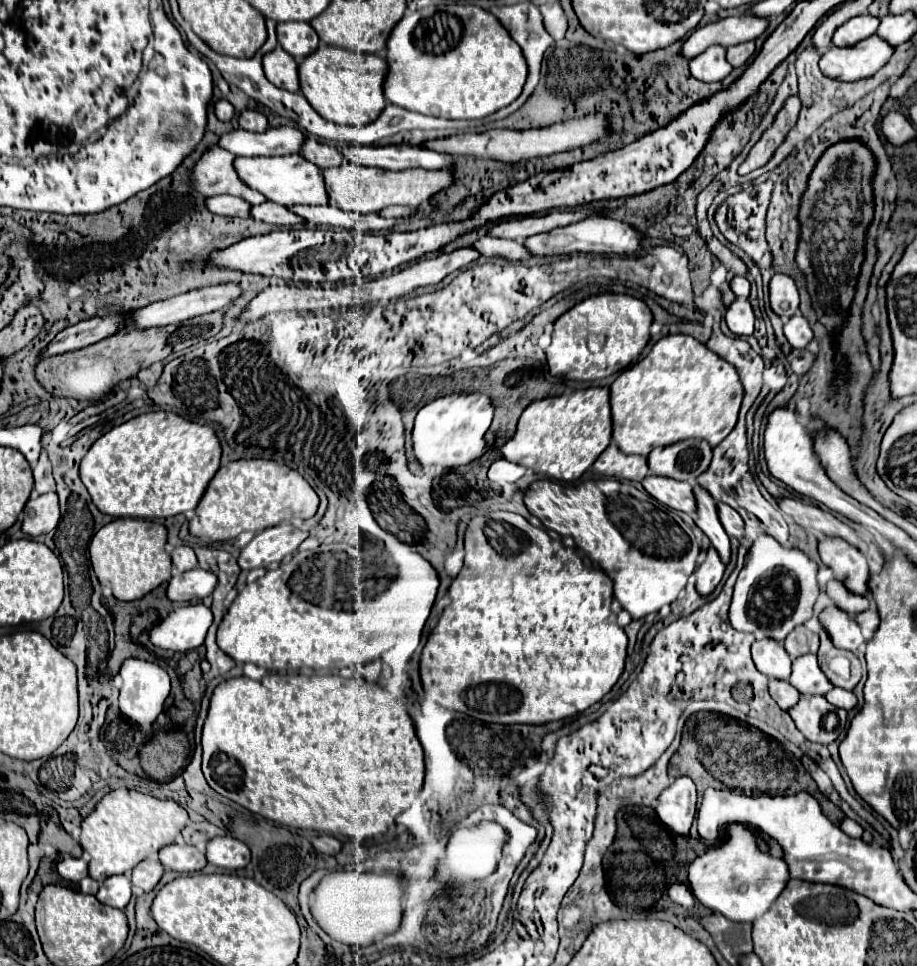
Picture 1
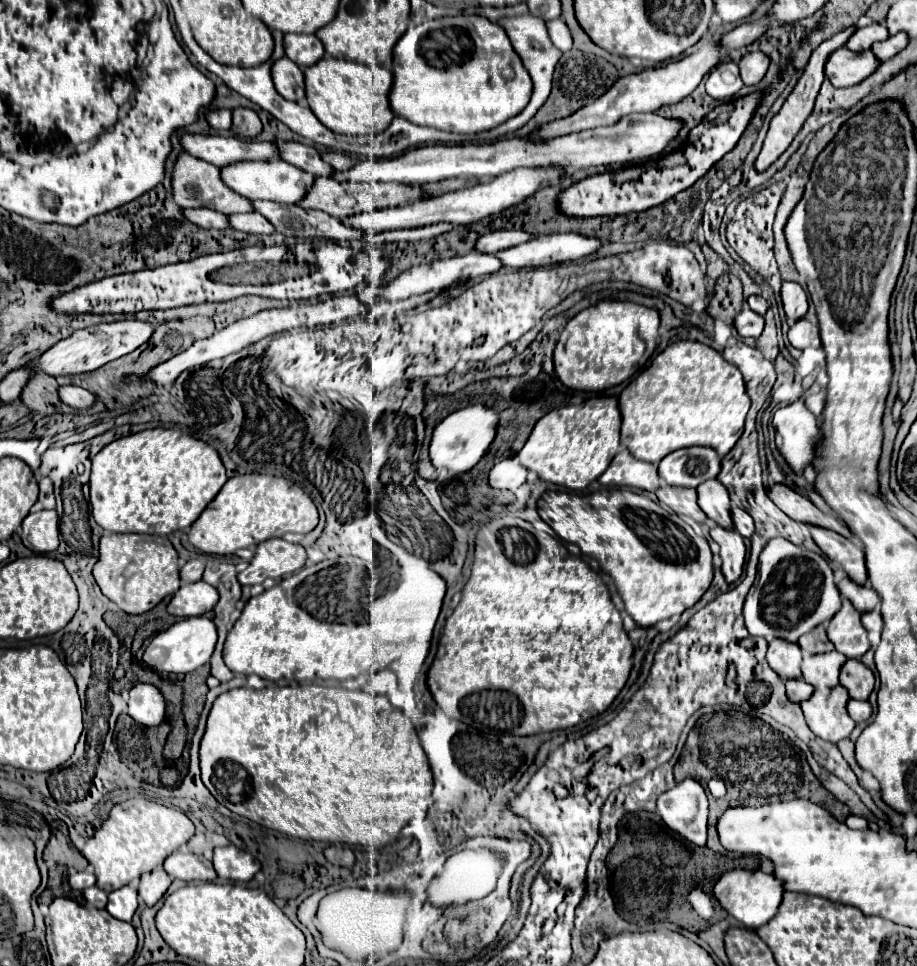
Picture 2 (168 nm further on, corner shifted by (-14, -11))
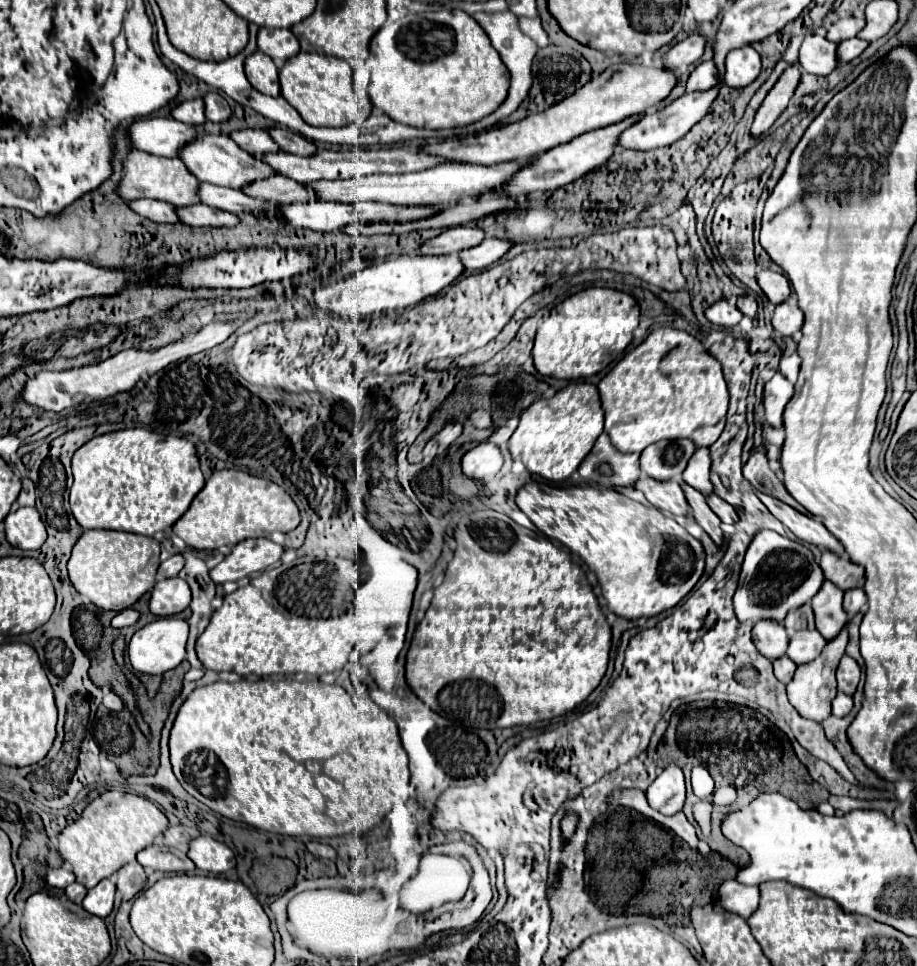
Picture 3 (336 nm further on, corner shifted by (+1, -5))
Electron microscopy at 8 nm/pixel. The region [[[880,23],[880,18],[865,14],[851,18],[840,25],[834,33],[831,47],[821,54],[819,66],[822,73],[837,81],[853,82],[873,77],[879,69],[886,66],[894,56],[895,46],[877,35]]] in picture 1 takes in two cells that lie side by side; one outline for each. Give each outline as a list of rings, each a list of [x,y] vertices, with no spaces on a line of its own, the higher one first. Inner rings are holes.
[[[871,14],[858,15],[851,18],[838,27],[834,33],[832,45],[838,46],[838,48],[852,47],[859,41],[877,34],[880,23],[880,18]]]
[[[874,34],[852,47],[833,46],[821,54],[820,70],[831,79],[853,82],[873,77],[894,56],[895,46]]]

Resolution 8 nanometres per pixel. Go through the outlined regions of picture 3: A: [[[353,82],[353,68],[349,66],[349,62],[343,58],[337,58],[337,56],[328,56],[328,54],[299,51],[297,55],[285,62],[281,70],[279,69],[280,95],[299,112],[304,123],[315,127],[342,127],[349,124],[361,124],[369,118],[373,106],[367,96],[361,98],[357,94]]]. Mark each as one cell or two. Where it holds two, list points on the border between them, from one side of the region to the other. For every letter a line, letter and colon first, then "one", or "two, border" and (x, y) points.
A: one

